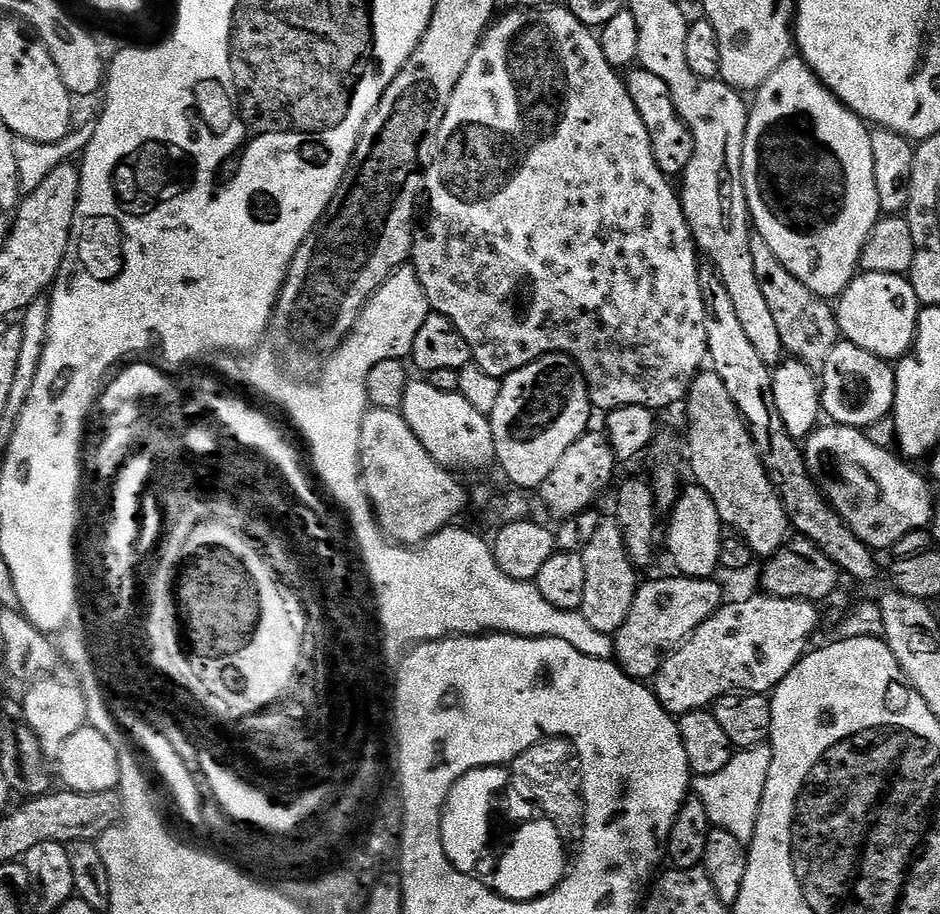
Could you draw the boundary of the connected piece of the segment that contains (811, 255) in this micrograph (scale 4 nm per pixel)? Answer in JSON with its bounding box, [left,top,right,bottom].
[740,58,882,298]

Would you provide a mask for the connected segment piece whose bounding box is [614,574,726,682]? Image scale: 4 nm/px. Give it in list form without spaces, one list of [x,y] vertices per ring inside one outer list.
[[[672,574],[669,580],[648,580],[636,589],[626,622],[614,634],[614,660],[632,679],[648,682],[664,665],[664,658],[676,651],[688,635],[725,603],[724,592],[712,578]]]

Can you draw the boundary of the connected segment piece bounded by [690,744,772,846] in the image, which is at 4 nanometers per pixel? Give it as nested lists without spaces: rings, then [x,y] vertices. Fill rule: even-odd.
[[[768,744],[739,749],[733,751],[730,762],[726,762],[726,766],[722,766],[722,770],[718,770],[718,774],[695,777],[690,784],[691,791],[702,802],[702,806],[706,806],[706,814],[710,818],[713,828],[721,828],[734,834],[734,838],[738,838],[738,842],[742,842],[746,846],[751,844],[754,838],[758,810],[762,806],[762,790],[766,790],[766,774],[770,774],[771,757],[772,749]]]

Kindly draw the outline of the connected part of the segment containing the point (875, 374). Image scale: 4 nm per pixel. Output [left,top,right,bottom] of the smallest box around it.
[820,342,896,430]

